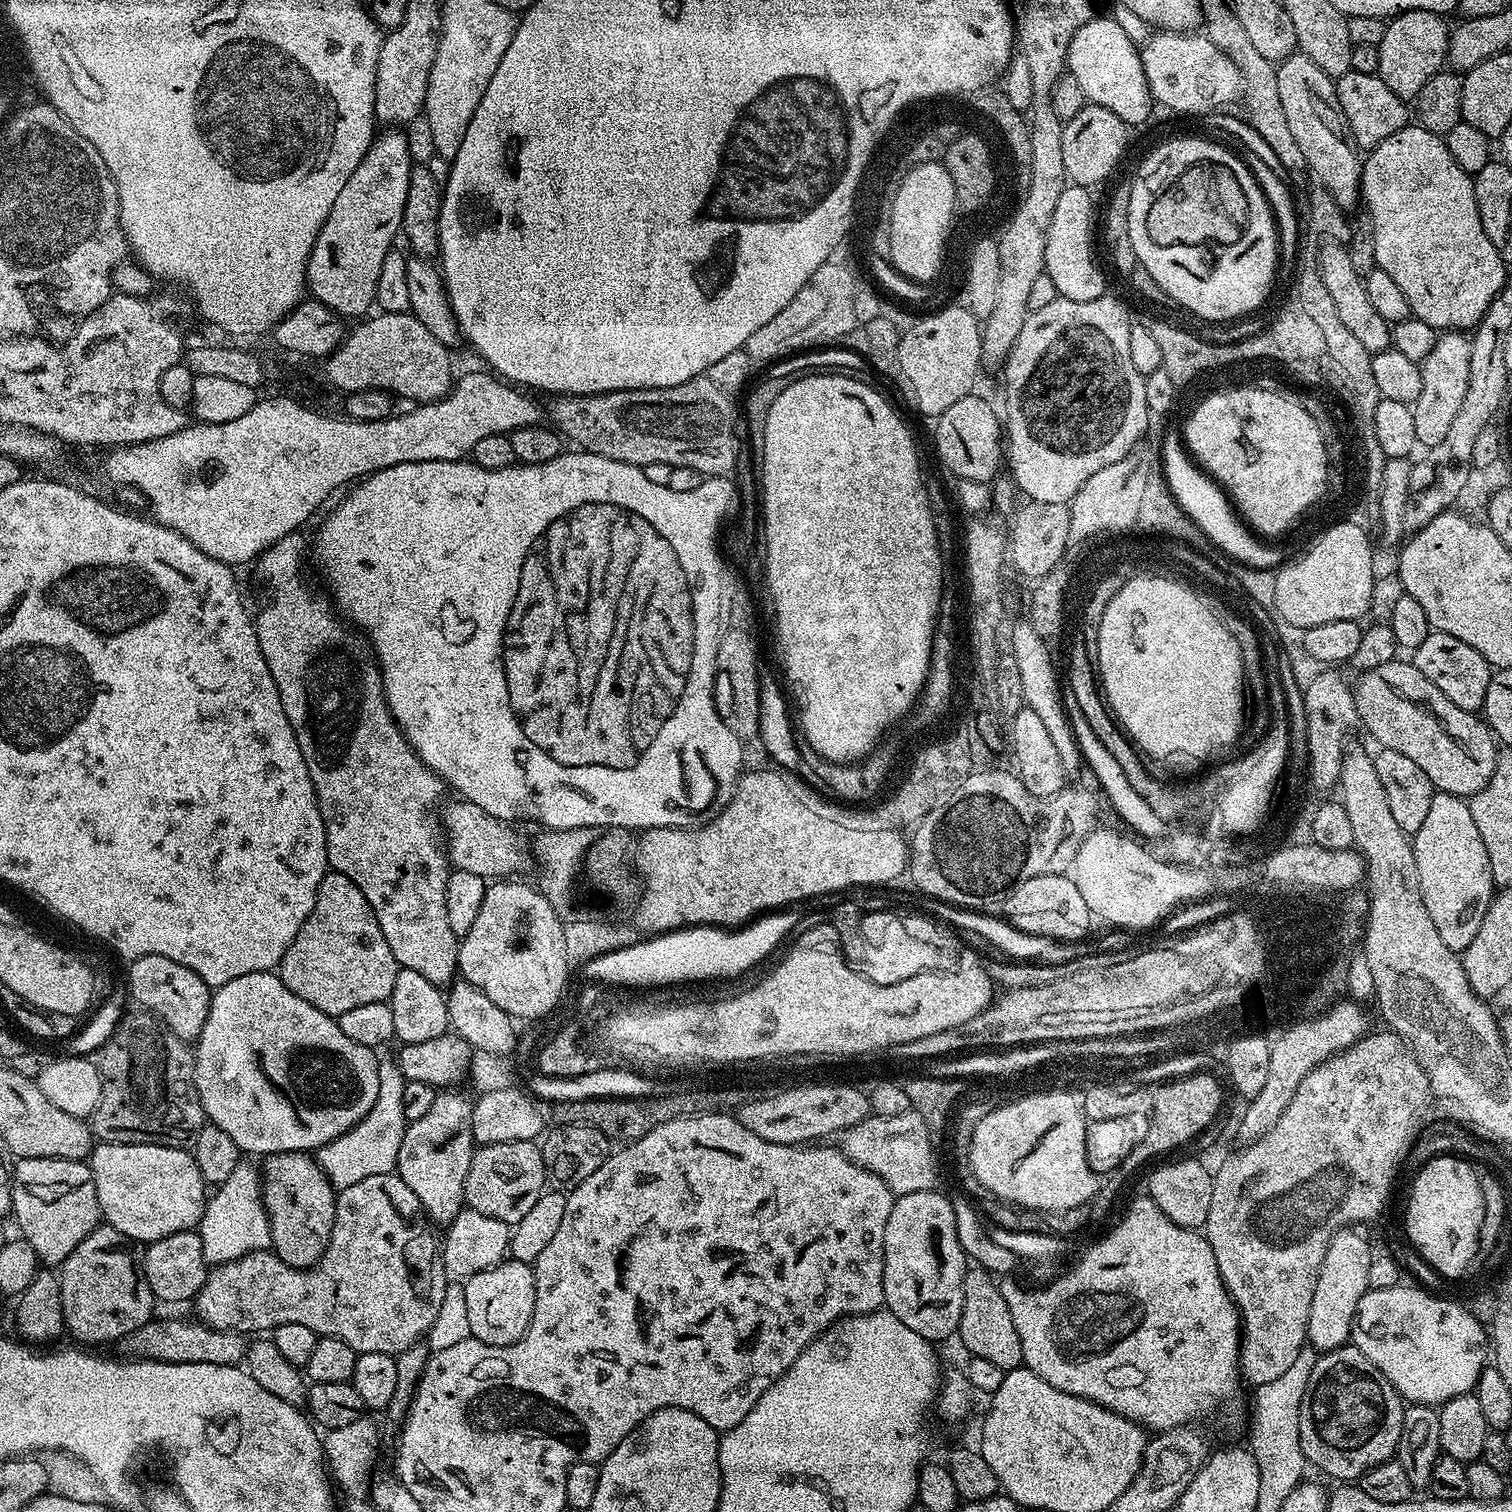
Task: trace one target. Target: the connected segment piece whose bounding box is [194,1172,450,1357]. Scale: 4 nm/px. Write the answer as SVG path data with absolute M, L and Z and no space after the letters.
M395 1172L362 1178L354 1186L339 1189L328 1249L313 1268L286 1266L271 1250L215 1265L195 1298L195 1315L211 1328L241 1334L268 1334L273 1328L286 1326L286 1322L298 1322L298 1326L310 1326L317 1337L338 1337L357 1354L377 1352L397 1357L427 1337L450 1281L444 1270L441 1241L432 1231L433 1225L414 1198L414 1190Z

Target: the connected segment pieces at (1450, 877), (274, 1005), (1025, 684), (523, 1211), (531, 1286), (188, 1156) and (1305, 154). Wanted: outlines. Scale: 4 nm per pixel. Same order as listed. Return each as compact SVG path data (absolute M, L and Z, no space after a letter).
M1436 792L1429 813L1411 842L1418 862L1422 902L1426 902L1426 910L1442 942L1446 942L1452 952L1463 953L1464 948L1474 942L1474 934L1478 934L1478 926L1482 926L1482 918L1494 895L1490 858L1486 858L1486 846L1482 834L1478 834L1478 826L1474 826L1467 801L1463 797Z
M275 971L251 972L242 974L242 978L234 978L234 982L226 982L222 987L212 992L210 1010L206 1014L206 1024L202 1026L202 1034L194 1044L194 1059L196 1062L196 1089L202 1102L205 1117L218 1130L226 1130L230 1138L239 1146L241 1153L253 1152L259 1158L267 1158L278 1152L311 1153L319 1150L323 1144L338 1139L353 1126L363 1120L364 1115L374 1106L374 1098L378 1098L378 1066L380 1060L373 1049L354 1042L342 1034L339 1023L333 1017L327 1016L322 1010L310 1006L298 994L294 994L284 985Z
M1028 622L1016 624L1012 628L1012 646L1010 652L1018 662L1018 674L1022 677L1022 694L1027 708L1034 710L1038 718L1042 718L1046 730L1050 733L1050 739L1062 758L1062 766L1065 773L1072 774L1082 768L1080 748L1072 733L1072 727L1068 721L1068 715L1064 713L1064 703L1060 700L1061 677L1056 677L1056 668L1052 665L1052 652L1049 641L1044 640Z
M519 1140L501 1144L482 1144L472 1153L470 1170L464 1183L465 1205L486 1218L498 1218L509 1226L520 1223L546 1191L544 1159L536 1140Z
M508 1258L490 1270L467 1277L463 1285L471 1339L501 1348L518 1342L528 1333L536 1305L536 1274L532 1264Z
M100 1142L90 1153L90 1167L100 1203L101 1217L111 1228L126 1234L129 1240L141 1240L141 1245L147 1246L170 1234L193 1231L199 1225L206 1203L206 1185L202 1174L198 1174L196 1158L187 1147Z
M1293 54L1287 56L1286 59L1279 61L1276 68L1276 77L1278 78L1278 99L1282 102L1282 110L1286 113L1286 122L1290 125L1290 134L1294 134L1294 142L1298 142L1298 150L1302 150L1302 158L1304 159L1307 171L1312 171L1316 177L1314 177L1315 183L1320 184L1330 195L1335 198L1337 206L1343 210L1350 210L1361 199L1362 193L1360 190L1360 173L1362 171L1362 156L1358 151L1351 134L1348 132L1348 124L1344 121L1344 114L1340 110L1340 104L1336 101L1336 80L1333 77L1328 76L1322 70L1318 70L1318 66L1314 66L1314 62L1310 62L1310 58L1301 56L1299 54Z

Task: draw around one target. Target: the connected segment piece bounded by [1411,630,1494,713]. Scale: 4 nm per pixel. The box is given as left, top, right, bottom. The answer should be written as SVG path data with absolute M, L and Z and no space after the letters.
M1432 630L1429 631L1426 642L1422 642L1422 646L1415 649L1411 663L1415 664L1418 670L1422 670L1422 674L1426 674L1426 678L1430 678L1430 682L1434 682L1434 686L1438 686L1438 690L1442 690L1442 694L1446 694L1446 698L1454 702L1454 706L1462 706L1462 710L1475 713L1483 709L1486 702L1486 686L1490 686L1494 669L1486 662L1486 658L1482 658L1482 654L1478 654L1478 650L1474 650L1474 646L1466 646L1466 642L1458 642L1458 638L1450 634Z

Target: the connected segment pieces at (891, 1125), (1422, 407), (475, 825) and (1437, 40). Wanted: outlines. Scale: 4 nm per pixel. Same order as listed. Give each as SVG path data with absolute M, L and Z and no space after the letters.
M914 1111L893 1116L869 1115L862 1123L845 1130L839 1140L844 1155L858 1167L878 1174L896 1196L927 1192L935 1185L932 1184L936 1180L936 1156L932 1153L934 1136L924 1119Z
M1448 330L1437 339L1436 348L1420 364L1422 394L1418 394L1412 405L1417 445L1429 449L1446 438L1446 430L1450 430L1462 407L1462 400L1466 398L1466 388L1470 382L1471 350L1472 341L1463 331Z
M456 798L453 801L448 809L443 809L442 824L446 829L448 863L455 871L485 878L508 878L533 867L534 853L529 841L524 841L511 823L486 814L482 806L474 806L469 800Z
M1410 10L1393 16L1386 23L1386 34L1382 34L1378 54L1378 75L1394 94L1411 101L1434 78L1434 74L1445 67L1448 58L1448 37L1450 24L1438 12Z

